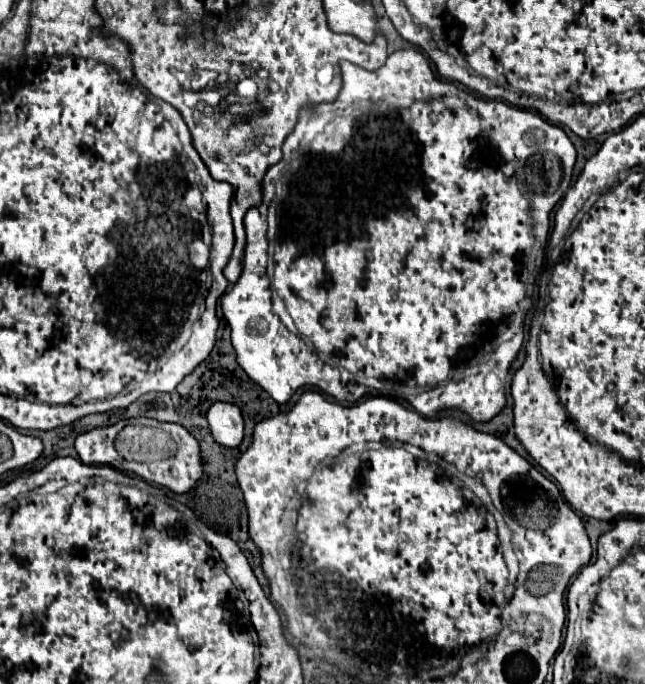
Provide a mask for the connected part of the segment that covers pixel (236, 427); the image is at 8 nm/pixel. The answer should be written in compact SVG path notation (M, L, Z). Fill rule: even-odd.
M213 403L207 421L215 441L223 447L239 447L245 437L245 425L241 417L241 409L233 403Z

